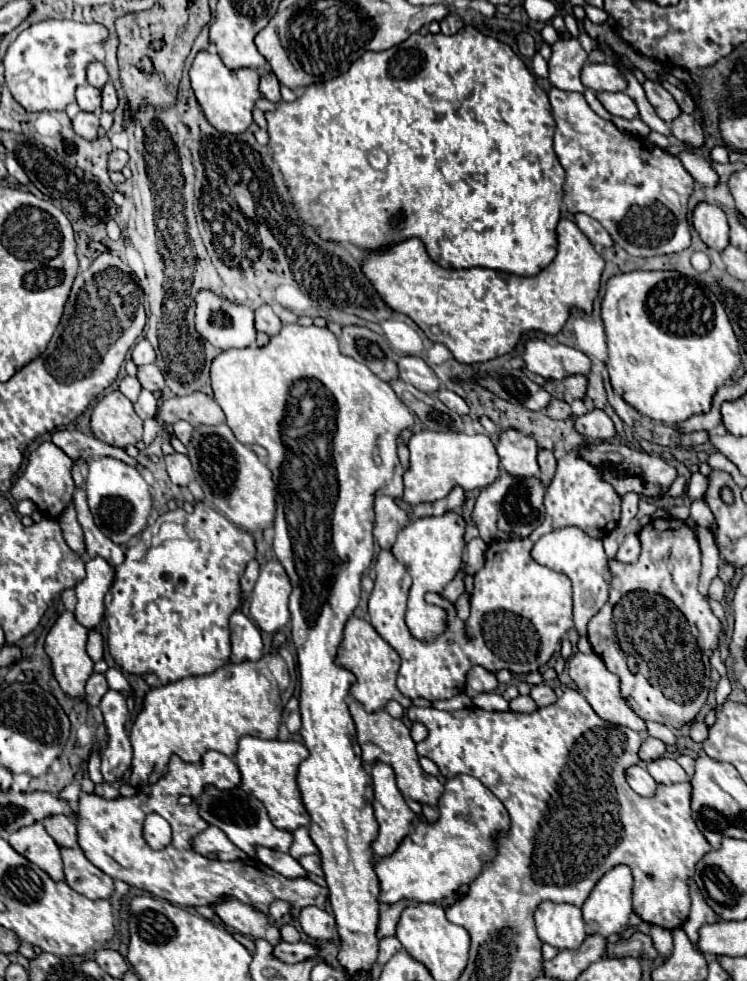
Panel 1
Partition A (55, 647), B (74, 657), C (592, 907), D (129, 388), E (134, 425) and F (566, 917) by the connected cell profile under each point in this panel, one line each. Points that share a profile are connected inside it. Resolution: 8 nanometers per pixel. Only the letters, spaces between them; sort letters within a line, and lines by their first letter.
A B
C
D
E
F

